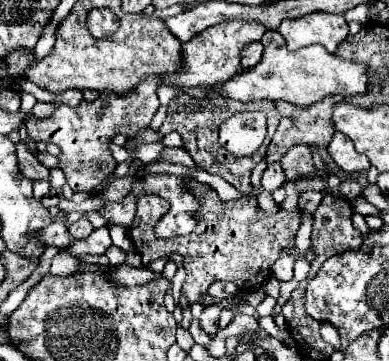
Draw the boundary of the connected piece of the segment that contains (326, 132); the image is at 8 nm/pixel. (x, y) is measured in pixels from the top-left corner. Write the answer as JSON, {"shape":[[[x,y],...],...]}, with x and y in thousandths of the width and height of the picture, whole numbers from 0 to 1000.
{"shape":[[[843,269],[792,302],[776,302],[756,330],[725,330],[699,380],[699,396],[689,402],[684,446],[720,446],[725,429],[766,396],[843,407],[853,374],[864,368],[853,346],[853,291],[864,285],[864,274]]]}

